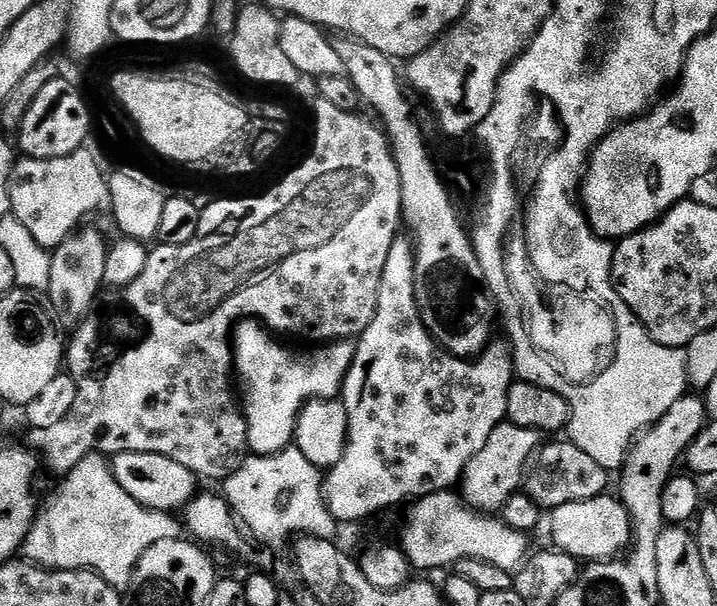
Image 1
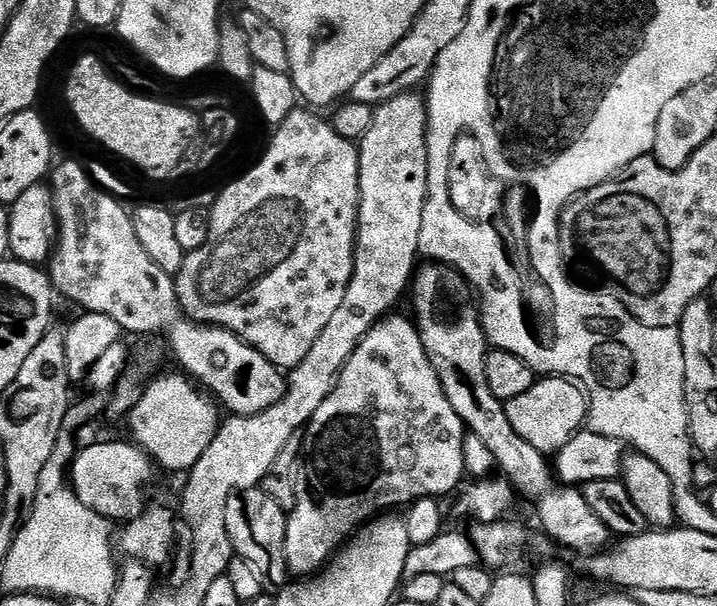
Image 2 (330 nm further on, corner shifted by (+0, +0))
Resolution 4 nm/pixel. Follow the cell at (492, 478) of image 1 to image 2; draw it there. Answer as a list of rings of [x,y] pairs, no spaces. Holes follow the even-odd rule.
[[[546,376],[537,379],[530,390],[526,390],[526,394],[518,394],[518,398],[507,401],[504,409],[518,438],[530,442],[534,450],[555,454],[585,427],[588,419],[588,397],[576,381],[565,380],[563,376]]]

